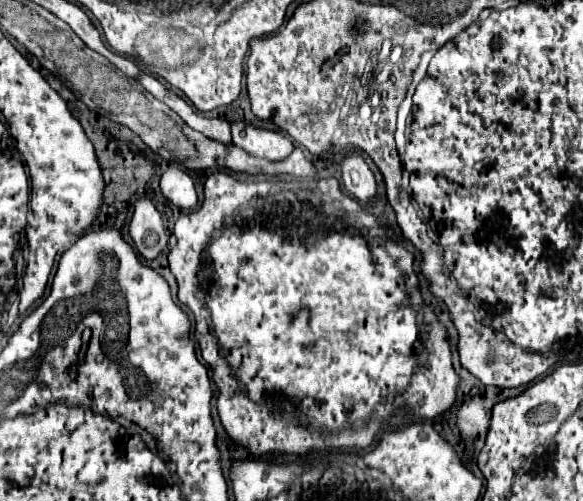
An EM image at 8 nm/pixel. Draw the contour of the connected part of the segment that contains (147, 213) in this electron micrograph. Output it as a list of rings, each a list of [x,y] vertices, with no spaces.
[[[137,200],[129,222],[129,236],[145,260],[155,260],[167,246],[169,234],[163,228],[161,214],[155,210],[151,200]]]

